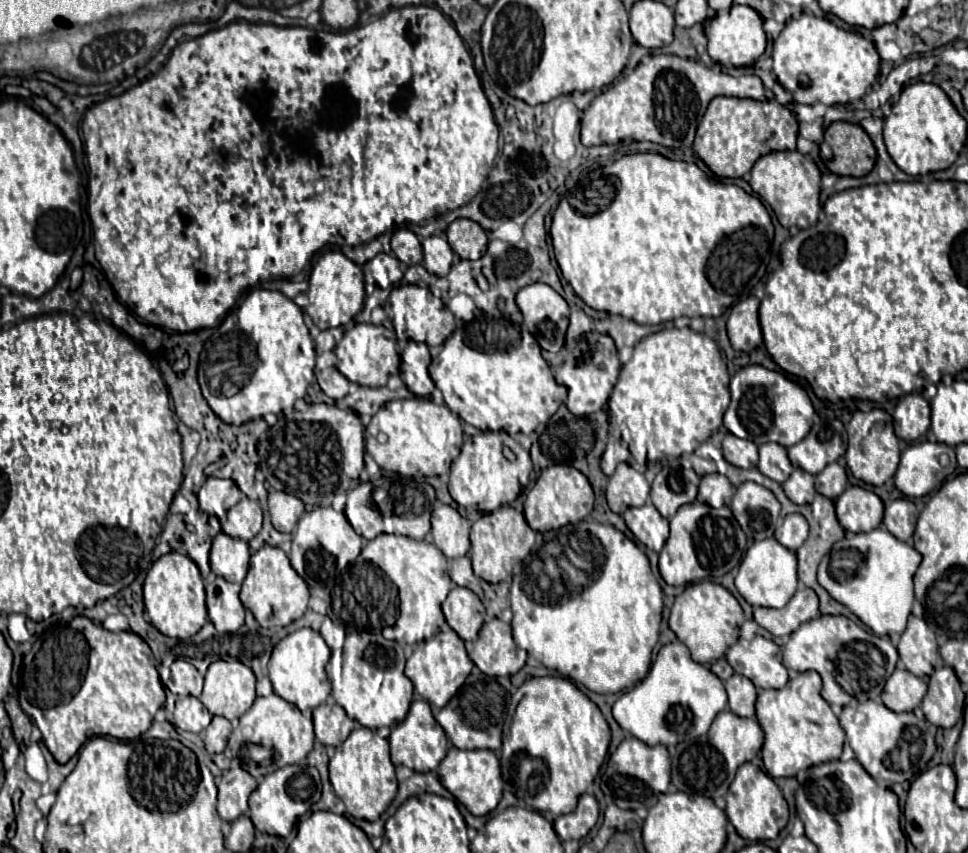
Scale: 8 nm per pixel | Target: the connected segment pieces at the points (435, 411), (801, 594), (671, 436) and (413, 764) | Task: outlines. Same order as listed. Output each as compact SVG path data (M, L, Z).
M414 397L414 399L396 399L390 403L384 403L380 407L380 411L372 417L372 425L366 427L364 441L366 441L366 451L374 457L374 461L384 471L394 471L394 473L406 475L419 482L424 478L444 475L450 471L450 463L460 454L463 435L460 417L456 413L452 413L446 405L436 405L430 399Z
M800 587L790 599L790 603L782 609L770 609L770 607L754 609L754 621L776 637L790 635L794 629L798 629L800 623L806 623L816 617L820 617L818 597L808 587Z
M690 327L662 329L642 339L634 347L632 359L622 365L608 401L610 419L618 424L636 463L646 465L647 447L650 443L658 445L664 455L680 457L682 453L692 453L696 447L700 447L722 425L722 415L730 403L728 381L728 369L714 339L704 333L692 331Z
M416 699L410 705L406 719L398 727L392 729L388 741L390 741L392 763L404 765L412 771L434 771L434 769L438 769L440 761L444 759L444 755L448 751L448 737L442 731L442 727L436 723L436 719L432 717L430 705L424 699Z

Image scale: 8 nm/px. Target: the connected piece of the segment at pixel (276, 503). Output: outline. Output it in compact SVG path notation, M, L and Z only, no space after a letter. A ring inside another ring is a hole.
M272 491L268 495L268 511L272 525L280 533L292 533L300 515L304 513L304 503L298 497L288 495L284 491Z

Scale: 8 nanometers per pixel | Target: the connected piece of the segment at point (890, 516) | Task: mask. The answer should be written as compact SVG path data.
M908 499L892 501L884 511L886 529L900 541L912 539L912 533L916 529L916 519L918 519L918 509Z

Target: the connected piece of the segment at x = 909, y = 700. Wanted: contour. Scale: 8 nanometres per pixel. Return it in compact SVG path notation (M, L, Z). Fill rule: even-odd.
M896 669L886 681L882 703L892 711L914 711L926 695L926 683L906 669Z

